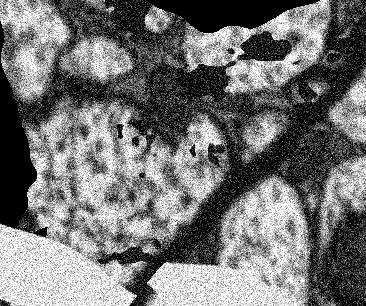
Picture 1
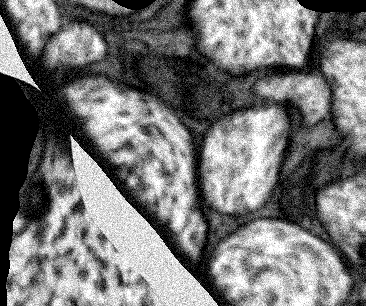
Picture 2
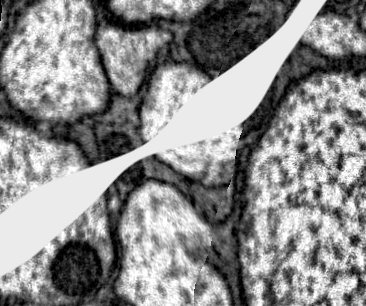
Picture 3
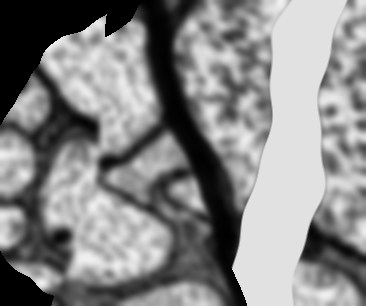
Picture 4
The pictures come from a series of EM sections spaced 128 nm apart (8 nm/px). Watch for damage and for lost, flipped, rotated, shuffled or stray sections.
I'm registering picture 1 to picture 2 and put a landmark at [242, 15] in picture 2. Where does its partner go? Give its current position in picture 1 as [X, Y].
[213, 58]

